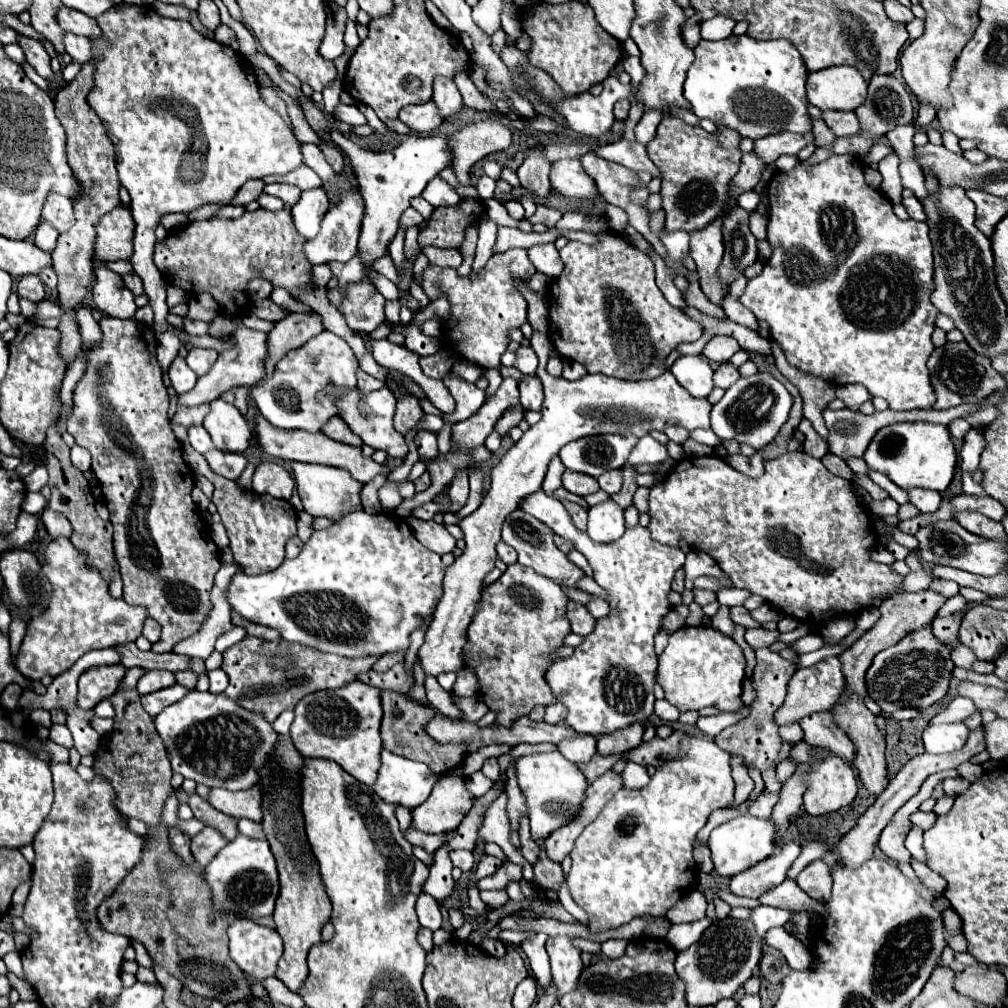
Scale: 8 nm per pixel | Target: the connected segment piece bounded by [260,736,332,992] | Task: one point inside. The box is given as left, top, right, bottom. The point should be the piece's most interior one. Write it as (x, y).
(303, 907)

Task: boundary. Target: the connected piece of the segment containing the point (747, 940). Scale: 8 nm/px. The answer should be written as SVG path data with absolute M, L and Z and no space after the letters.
M724 918L712 922L702 938L688 950L678 952L676 972L686 982L688 1006L710 1006L722 998L732 998L736 990L754 974L762 958L762 938L750 920Z

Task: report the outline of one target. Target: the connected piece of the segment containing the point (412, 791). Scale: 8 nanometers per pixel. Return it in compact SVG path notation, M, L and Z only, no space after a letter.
M382 750L382 768L378 772L374 792L390 804L416 808L428 798L436 782L438 782L438 776L432 776L426 764L412 762L408 758Z

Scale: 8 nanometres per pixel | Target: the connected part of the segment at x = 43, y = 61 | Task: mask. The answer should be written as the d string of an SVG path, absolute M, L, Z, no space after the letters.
M18 34L18 46L24 50L26 60L36 68L36 72L42 78L46 78L46 80L52 80L54 74L50 70L50 56L44 50L44 44L40 40L34 40L34 38L28 38L28 36Z

